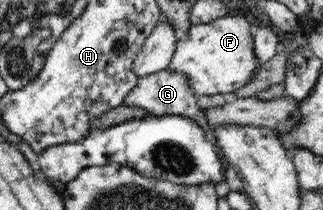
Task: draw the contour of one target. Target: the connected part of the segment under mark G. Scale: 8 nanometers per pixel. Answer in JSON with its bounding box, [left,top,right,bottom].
[123,68,245,193]

